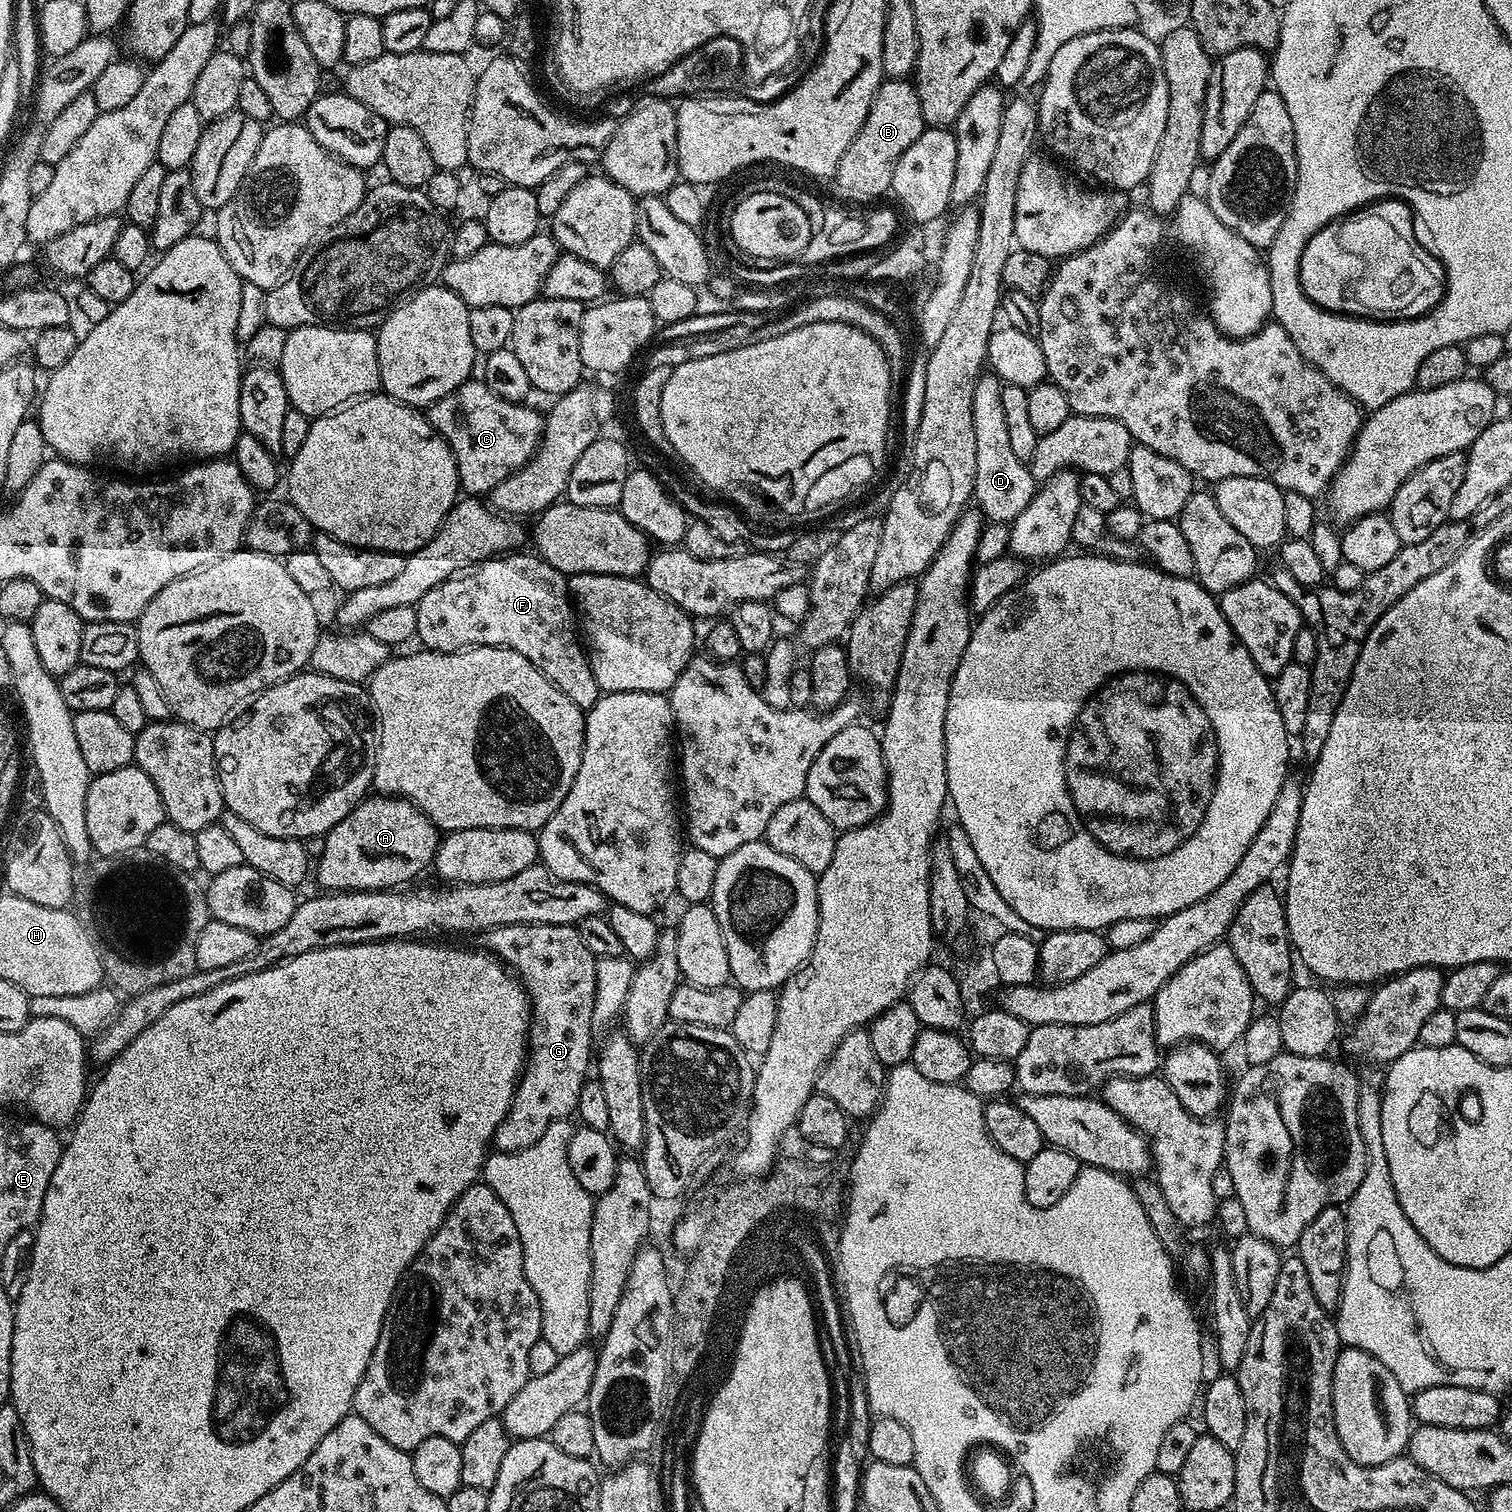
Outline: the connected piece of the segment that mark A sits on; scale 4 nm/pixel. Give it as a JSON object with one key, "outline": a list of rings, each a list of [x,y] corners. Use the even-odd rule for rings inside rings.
{"outline":[[[372,794],[323,837],[324,849],[320,865],[314,868],[314,880],[316,876],[324,887],[321,889],[332,892],[396,890],[411,885],[408,883],[435,861],[441,839],[431,818],[412,801]]]}

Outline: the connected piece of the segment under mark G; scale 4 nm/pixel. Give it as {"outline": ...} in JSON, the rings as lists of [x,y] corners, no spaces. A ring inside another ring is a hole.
{"outline":[[[507,924],[501,928],[489,928],[486,932],[488,944],[487,951],[491,952],[497,960],[503,962],[518,977],[524,986],[525,992],[528,993],[528,1003],[532,1006],[532,1022],[528,1026],[528,1055],[523,1072],[520,1074],[520,1080],[516,1084],[516,1094],[512,1097],[512,1105],[506,1114],[506,1118],[502,1118],[502,1122],[496,1127],[496,1133],[492,1139],[492,1144],[502,1152],[517,1152],[518,1150],[526,1150],[526,1146],[534,1146],[534,1142],[538,1142],[538,1138],[542,1138],[542,1134],[546,1134],[546,1126],[550,1126],[559,1120],[568,1120],[573,1115],[578,1106],[578,1094],[582,1090],[586,1077],[589,1075],[588,1063],[594,1060],[594,1044],[592,1048],[592,1036],[594,1037],[594,1029],[592,1027],[592,1015],[594,1014],[594,986],[596,985],[596,961],[590,950],[583,945],[579,931],[571,924]]]}

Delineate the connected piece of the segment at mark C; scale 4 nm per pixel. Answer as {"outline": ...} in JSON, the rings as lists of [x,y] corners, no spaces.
{"outline":[[[469,378],[438,402],[428,405],[428,421],[450,446],[465,493],[491,493],[498,482],[518,471],[536,453],[544,432],[544,416],[528,406],[502,398],[480,378]]]}

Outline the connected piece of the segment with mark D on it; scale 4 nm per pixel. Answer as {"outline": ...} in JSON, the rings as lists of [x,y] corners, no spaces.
{"outline":[[[995,374],[981,375],[974,386],[974,462],[976,463],[976,487],[974,504],[982,513],[985,521],[994,524],[1008,524],[1026,506],[1030,498],[1036,496],[1037,480],[1032,476],[1032,469],[1025,461],[1014,454],[1010,446],[1010,430],[1006,430],[1006,413],[1002,411],[1002,381]]]}

